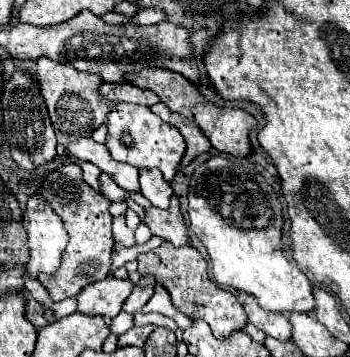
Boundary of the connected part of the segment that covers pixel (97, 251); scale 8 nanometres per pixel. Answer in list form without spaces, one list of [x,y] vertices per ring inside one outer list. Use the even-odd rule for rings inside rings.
[[[63,164],[43,176],[43,180],[37,186],[37,196],[49,202],[53,212],[63,220],[63,226],[69,234],[69,246],[65,248],[63,262],[57,268],[55,274],[39,276],[39,282],[49,290],[51,298],[55,302],[77,296],[81,288],[87,284],[105,280],[111,268],[111,252],[113,252],[113,234],[111,224],[113,216],[109,212],[111,200],[93,190],[83,180],[83,170],[79,164]]]

